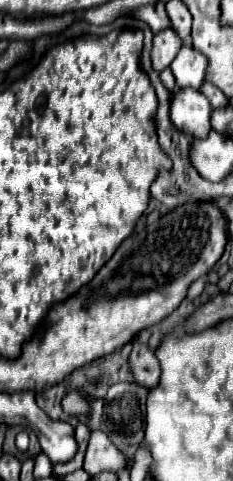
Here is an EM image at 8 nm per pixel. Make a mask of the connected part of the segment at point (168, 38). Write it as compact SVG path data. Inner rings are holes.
M165 28L153 36L153 48L151 48L151 64L157 72L165 70L171 60L175 58L175 52L179 52L181 40L171 32L171 28Z

